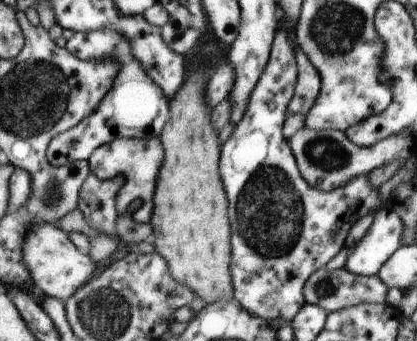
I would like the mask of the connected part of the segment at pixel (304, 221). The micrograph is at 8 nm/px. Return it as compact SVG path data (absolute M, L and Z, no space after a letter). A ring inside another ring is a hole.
M278 17L278 31L272 43L268 65L264 67L264 73L256 81L256 87L252 89L244 117L234 127L232 135L226 139L220 151L220 177L224 183L224 191L228 197L228 219L230 219L230 247L232 247L232 261L230 261L230 281L234 289L234 301L240 303L242 309L248 313L262 317L266 321L272 319L284 319L292 321L298 311L306 305L304 299L304 283L308 277L324 269L332 257L338 255L338 251L346 245L348 233L356 221L364 215L374 215L378 209L378 189L372 189L368 185L366 175L356 177L348 185L334 189L330 193L316 191L310 187L304 177L298 171L296 159L288 147L288 143L282 139L282 123L286 121L286 109L294 95L296 85L296 61L292 43L284 29L280 29L280 17Z

